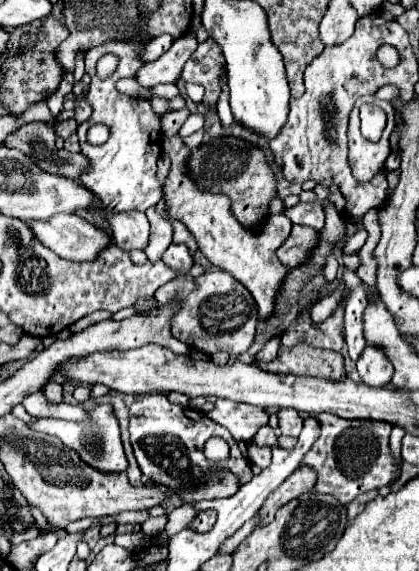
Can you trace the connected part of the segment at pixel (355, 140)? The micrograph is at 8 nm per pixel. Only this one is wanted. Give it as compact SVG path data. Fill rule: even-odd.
M362 96L362 98L356 100L354 110L350 114L350 142L348 142L348 148L350 148L348 154L350 156L348 156L348 160L350 160L352 174L362 184L370 182L382 170L388 154L392 152L392 148L390 148L390 134L392 134L394 126L396 126L394 124L394 110L392 110L392 104L390 102L376 100L374 96ZM366 102L384 108L384 112L388 114L386 130L384 130L384 134L382 134L382 138L378 142L368 142L360 134L359 110Z

